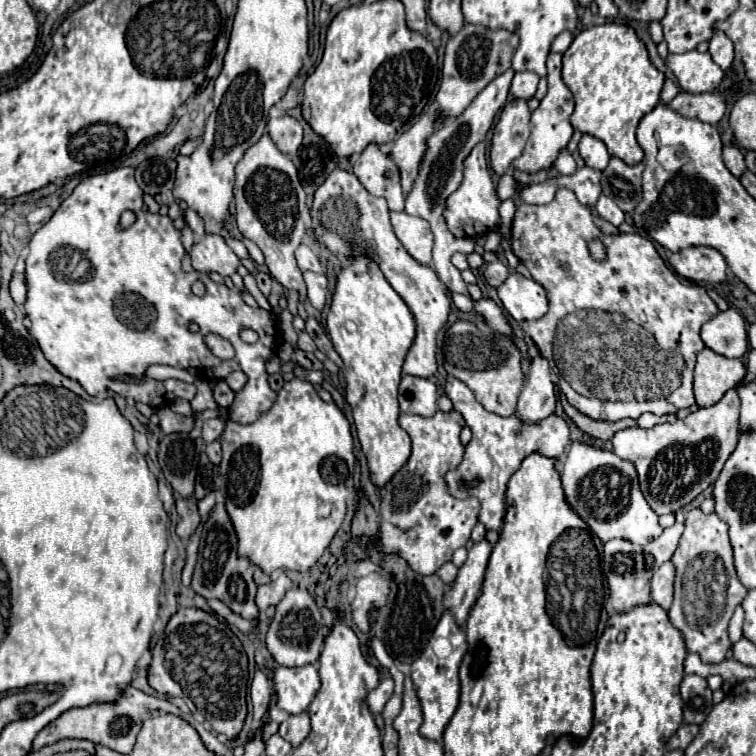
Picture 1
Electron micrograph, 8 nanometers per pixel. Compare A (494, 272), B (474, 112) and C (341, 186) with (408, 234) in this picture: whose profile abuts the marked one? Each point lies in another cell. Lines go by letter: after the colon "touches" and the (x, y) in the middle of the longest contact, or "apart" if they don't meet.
A: apart
B: touches (430, 230)
C: touches (403, 245)

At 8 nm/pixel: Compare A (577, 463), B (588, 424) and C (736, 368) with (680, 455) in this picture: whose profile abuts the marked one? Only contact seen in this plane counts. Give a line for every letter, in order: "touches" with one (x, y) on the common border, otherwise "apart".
A: touches (638, 481)
B: touches (622, 429)
C: touches (720, 399)

